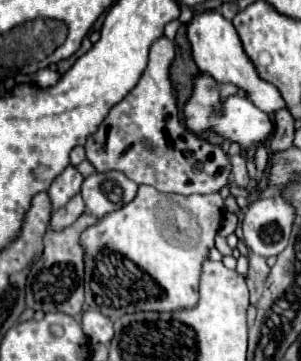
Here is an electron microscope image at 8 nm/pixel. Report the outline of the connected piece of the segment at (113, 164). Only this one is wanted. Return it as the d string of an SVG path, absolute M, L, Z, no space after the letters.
M164 35L158 37L150 47L148 67L136 87L110 109L98 131L86 139L86 159L98 173L116 169L138 185L152 185L164 193L192 195L220 191L228 183L230 161L218 145L208 143L182 125L168 79L172 59L174 43Z

